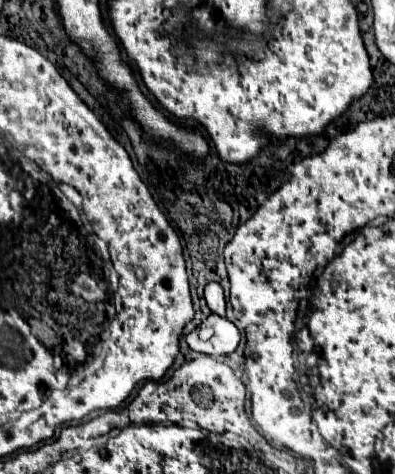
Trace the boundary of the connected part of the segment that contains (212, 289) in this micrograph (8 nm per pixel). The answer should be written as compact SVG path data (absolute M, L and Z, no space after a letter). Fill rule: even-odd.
M210 282L206 284L204 288L204 298L208 302L208 308L218 314L218 316L224 316L224 310L226 310L226 300L224 300L224 292L222 292L222 286L218 282Z

